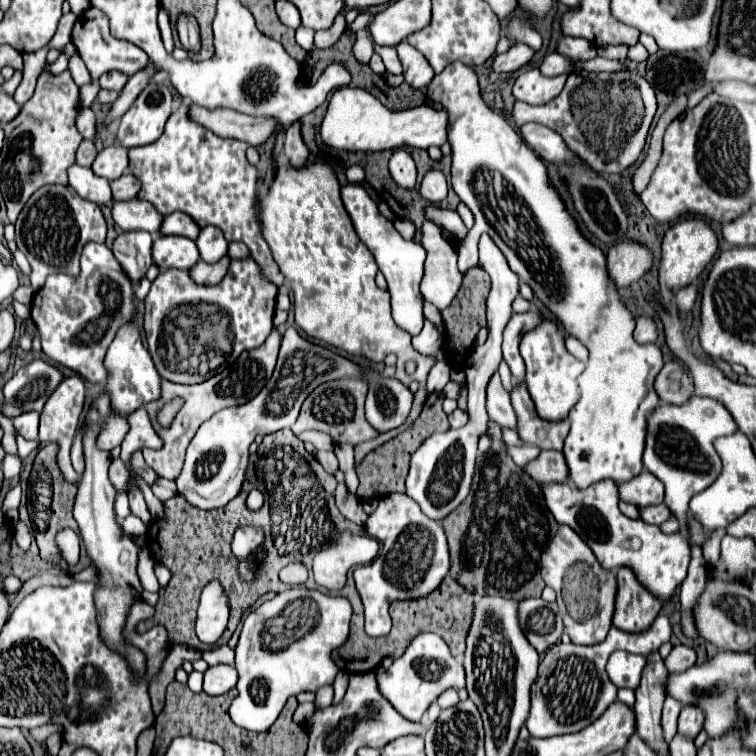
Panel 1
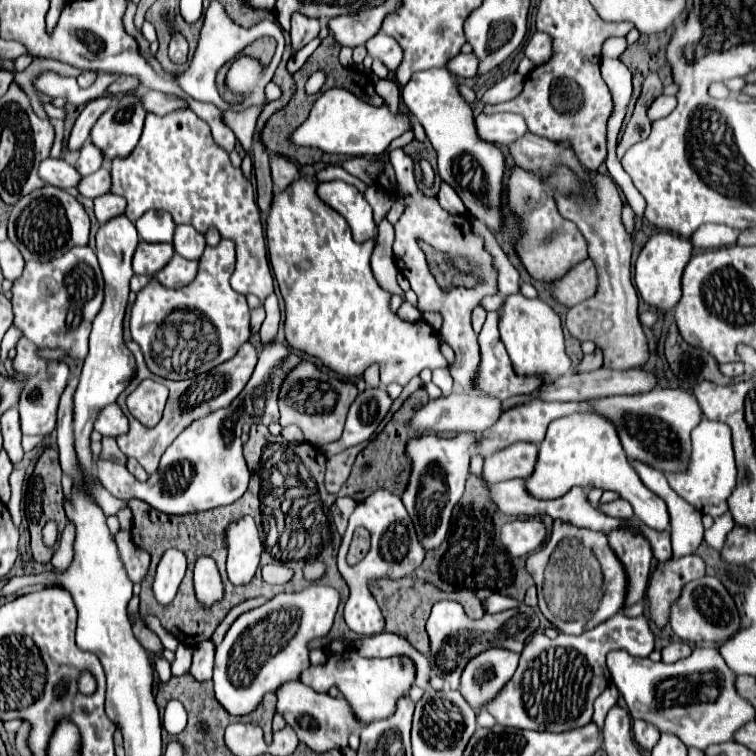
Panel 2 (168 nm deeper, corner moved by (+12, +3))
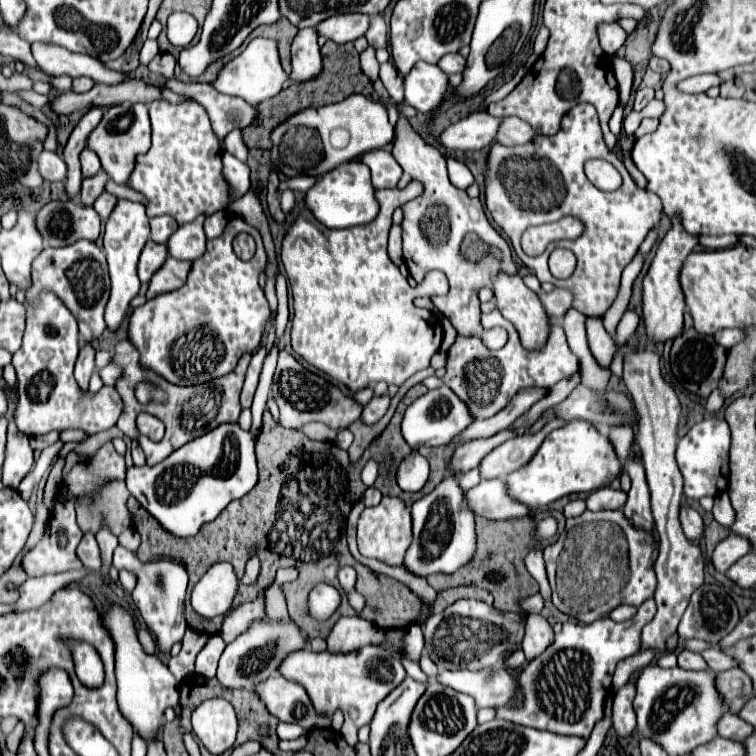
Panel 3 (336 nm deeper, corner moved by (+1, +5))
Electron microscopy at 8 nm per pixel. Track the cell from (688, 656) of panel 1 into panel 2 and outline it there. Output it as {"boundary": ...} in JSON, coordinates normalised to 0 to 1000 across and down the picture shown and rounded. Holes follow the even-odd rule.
{"boundary":[[[902,848],[886,851],[876,858],[876,874],[878,877],[894,877],[899,872],[907,872],[913,864],[915,864],[915,858],[913,858],[910,851],[902,851]]]}

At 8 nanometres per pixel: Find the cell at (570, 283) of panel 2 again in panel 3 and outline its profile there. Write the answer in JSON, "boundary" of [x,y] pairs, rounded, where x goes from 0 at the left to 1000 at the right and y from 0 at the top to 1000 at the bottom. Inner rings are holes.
{"boundary":[[[731,382],[729,388],[716,388],[713,396],[731,425],[742,425],[747,414],[758,406],[758,388],[750,382]]]}

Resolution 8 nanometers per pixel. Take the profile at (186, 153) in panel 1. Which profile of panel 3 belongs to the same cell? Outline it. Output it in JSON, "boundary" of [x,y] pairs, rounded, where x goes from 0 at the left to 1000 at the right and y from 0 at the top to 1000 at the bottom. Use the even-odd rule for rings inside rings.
{"boundary":[[[247,131],[247,136],[216,136],[197,139],[202,189],[189,205],[181,205],[179,224],[168,239],[168,247],[194,261],[194,287],[226,284],[237,298],[255,292],[263,284],[282,284],[300,279],[308,269],[306,245],[295,234],[292,189],[284,184],[271,142]]]}

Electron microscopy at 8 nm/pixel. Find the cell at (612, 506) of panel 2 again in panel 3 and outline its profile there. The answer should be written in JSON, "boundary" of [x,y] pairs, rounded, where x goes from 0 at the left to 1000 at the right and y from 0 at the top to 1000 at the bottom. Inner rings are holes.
{"boundary":[[[798,644],[784,649],[776,657],[776,673],[779,676],[800,676],[800,673],[824,673],[824,665],[829,663],[829,652],[821,647]]]}

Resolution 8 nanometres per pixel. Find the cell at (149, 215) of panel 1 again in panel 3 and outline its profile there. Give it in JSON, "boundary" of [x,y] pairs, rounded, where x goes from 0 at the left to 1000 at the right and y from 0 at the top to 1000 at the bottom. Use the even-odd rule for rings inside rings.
{"boundary":[[[134,255],[131,261],[128,261],[128,266],[123,269],[123,276],[131,282],[131,287],[139,292],[144,284],[147,284],[147,279],[152,276],[152,269],[155,269],[157,263],[152,261],[152,258],[147,258],[147,255]]]}

